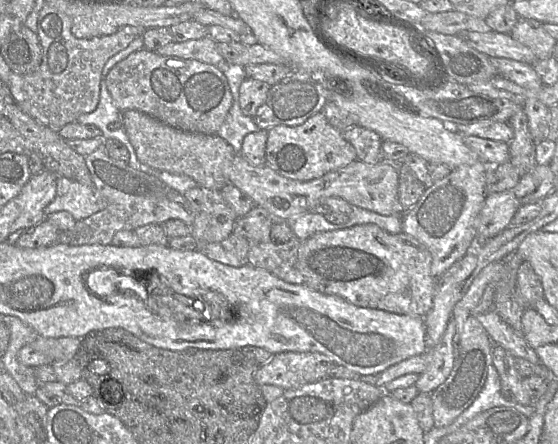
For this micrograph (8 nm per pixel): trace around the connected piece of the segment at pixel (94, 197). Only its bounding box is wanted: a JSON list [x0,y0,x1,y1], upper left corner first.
[45,177,106,221]

